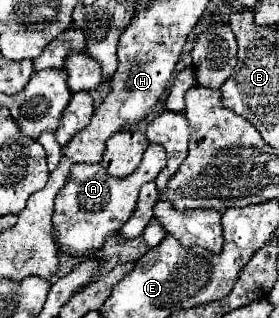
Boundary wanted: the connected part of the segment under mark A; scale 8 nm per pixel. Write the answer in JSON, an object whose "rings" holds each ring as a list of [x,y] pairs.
{"rings":[[[150,144],[142,164],[134,174],[126,178],[114,178],[100,164],[76,164],[66,178],[66,184],[56,194],[56,212],[54,228],[58,228],[58,246],[68,254],[86,254],[98,250],[104,244],[104,238],[118,232],[122,224],[132,216],[138,200],[138,190],[142,184],[156,180],[156,176],[166,166],[166,152],[160,144]]]}

